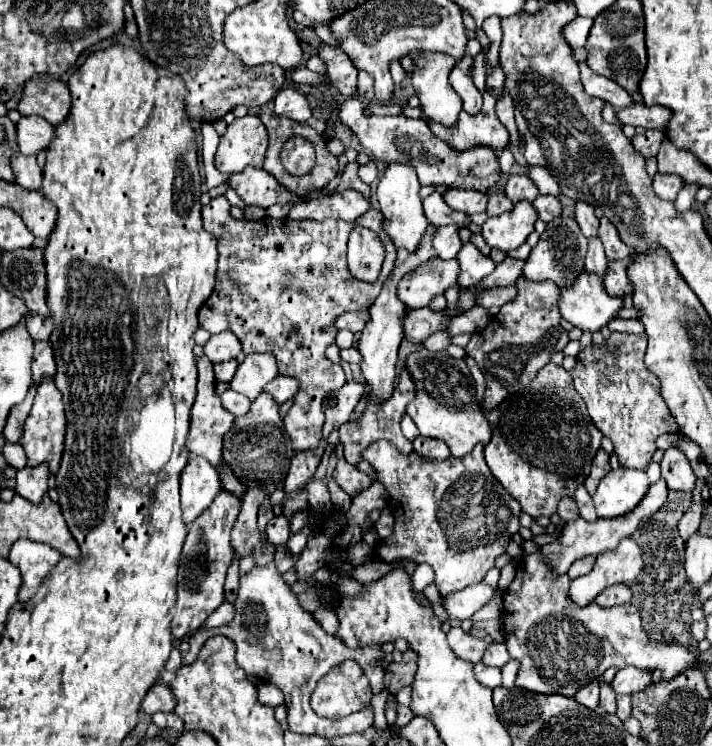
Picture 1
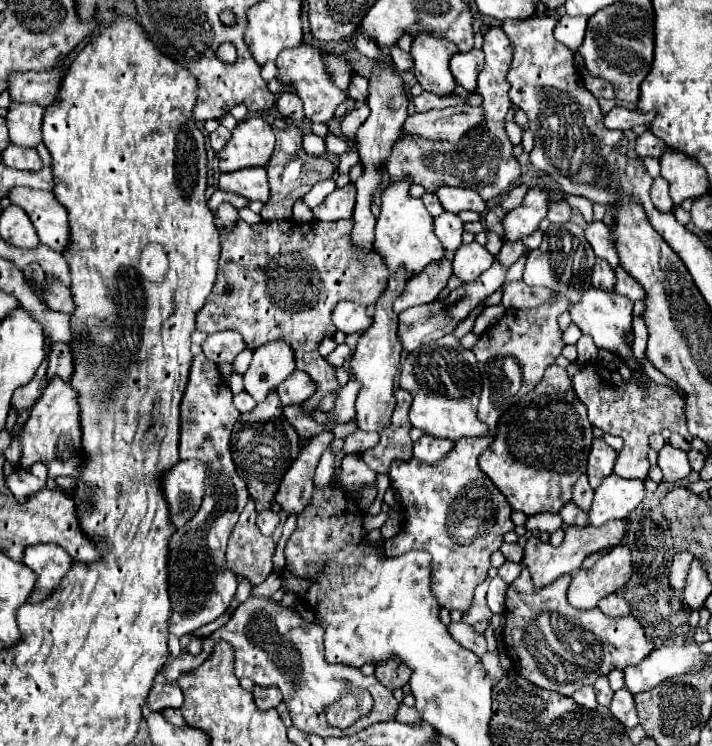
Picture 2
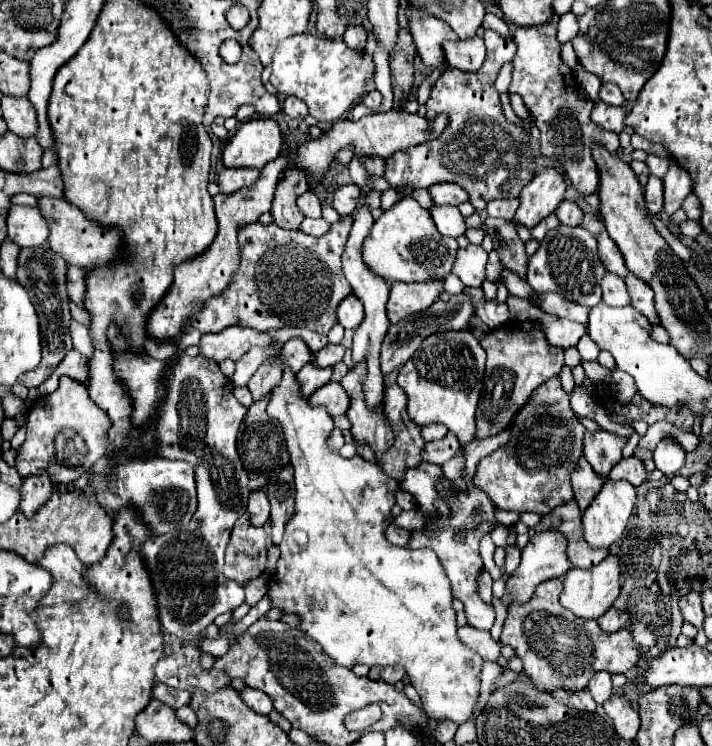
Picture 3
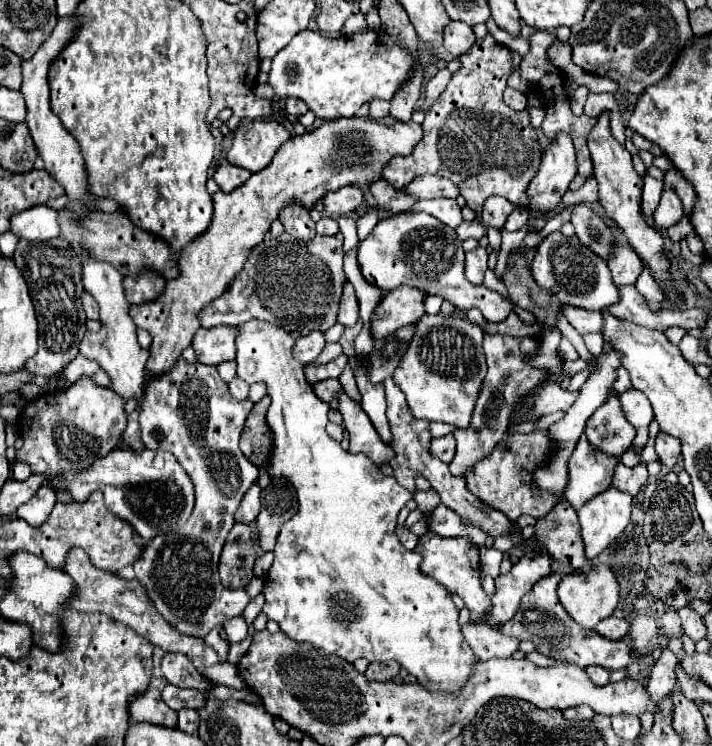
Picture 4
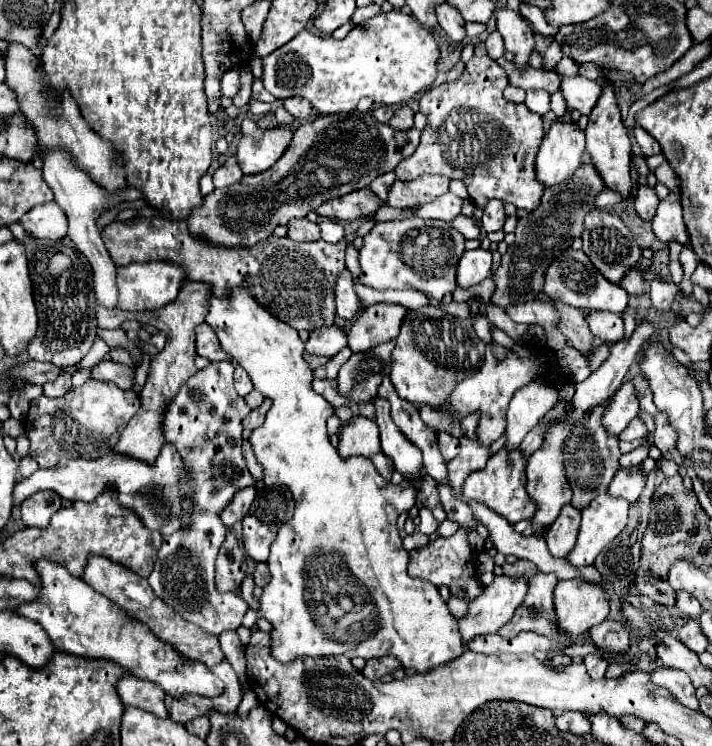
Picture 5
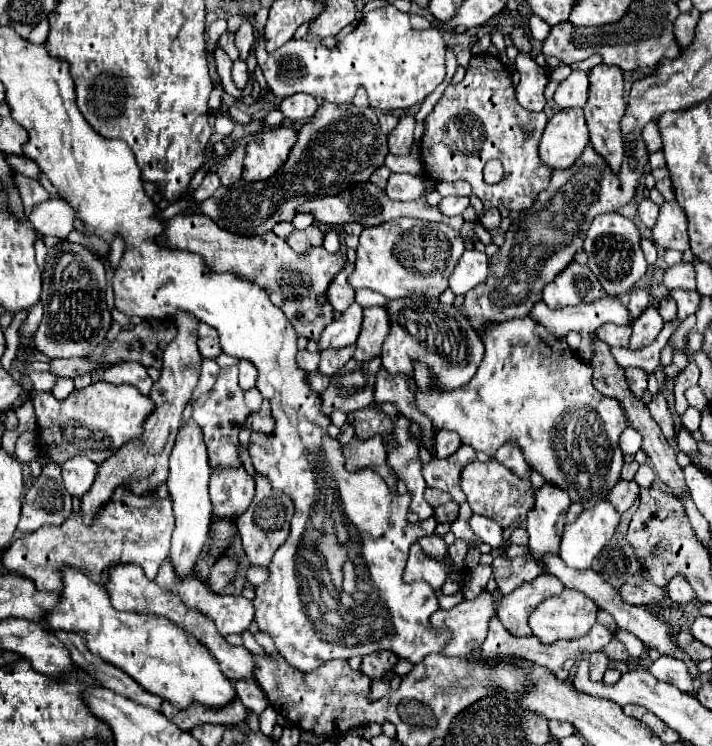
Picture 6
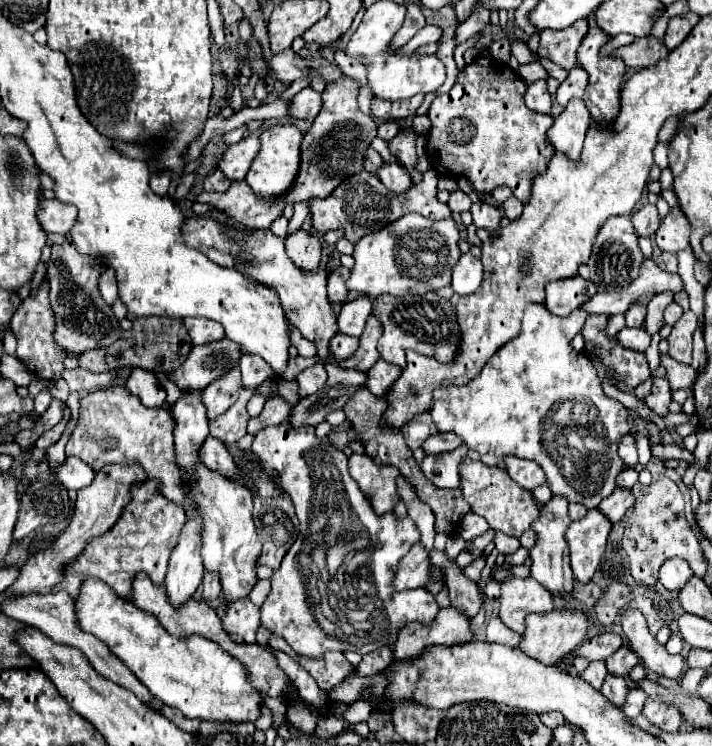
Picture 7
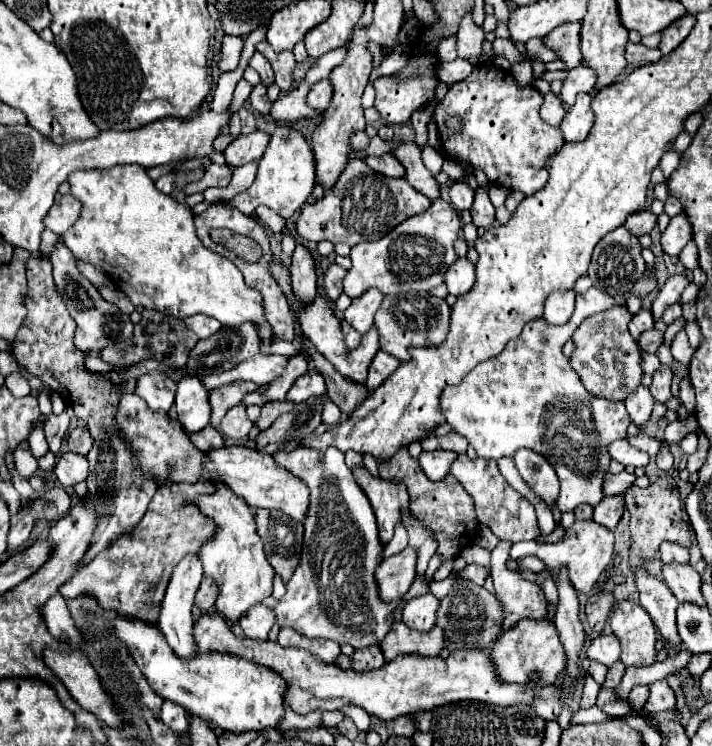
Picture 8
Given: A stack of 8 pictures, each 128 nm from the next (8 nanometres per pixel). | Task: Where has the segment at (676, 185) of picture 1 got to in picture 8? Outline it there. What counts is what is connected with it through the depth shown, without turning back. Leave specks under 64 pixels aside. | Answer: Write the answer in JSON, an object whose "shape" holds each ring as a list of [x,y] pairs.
{"shape":[[[642,210],[642,212],[634,212],[626,218],[624,226],[634,234],[634,236],[644,236],[650,234],[652,228],[656,226],[656,214],[650,210]]]}

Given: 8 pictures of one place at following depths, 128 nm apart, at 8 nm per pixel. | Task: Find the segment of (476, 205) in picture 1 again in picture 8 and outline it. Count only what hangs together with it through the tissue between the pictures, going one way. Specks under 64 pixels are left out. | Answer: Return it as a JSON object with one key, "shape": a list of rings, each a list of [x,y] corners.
{"shape":[[[392,154],[368,156],[368,158],[364,158],[364,162],[372,170],[376,170],[376,172],[380,172],[384,176],[390,176],[390,178],[402,178],[404,176],[404,166],[400,166],[400,162],[396,160],[396,156],[392,156]]]}

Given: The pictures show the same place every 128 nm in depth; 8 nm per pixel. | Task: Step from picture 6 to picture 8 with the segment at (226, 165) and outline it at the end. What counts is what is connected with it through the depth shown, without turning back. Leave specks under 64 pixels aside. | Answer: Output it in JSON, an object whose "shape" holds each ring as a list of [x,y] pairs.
{"shape":[[[256,130],[248,136],[240,134],[226,150],[224,150],[224,156],[228,160],[228,164],[232,166],[242,166],[242,164],[248,164],[252,160],[260,160],[266,146],[268,146],[268,134],[262,132],[262,130]]]}

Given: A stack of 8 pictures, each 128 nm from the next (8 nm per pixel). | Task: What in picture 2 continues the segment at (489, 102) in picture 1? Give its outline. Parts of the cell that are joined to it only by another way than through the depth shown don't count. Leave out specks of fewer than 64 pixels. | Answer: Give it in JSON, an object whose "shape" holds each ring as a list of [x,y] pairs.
{"shape":[[[452,106],[444,110],[428,110],[424,114],[412,114],[406,118],[400,134],[402,136],[422,136],[428,140],[460,140],[468,130],[484,122],[484,112],[480,106]]]}

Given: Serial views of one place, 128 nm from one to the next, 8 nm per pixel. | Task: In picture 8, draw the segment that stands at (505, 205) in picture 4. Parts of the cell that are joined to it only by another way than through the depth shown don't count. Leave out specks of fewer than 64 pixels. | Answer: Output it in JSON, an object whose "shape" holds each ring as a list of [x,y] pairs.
{"shape":[[[488,186],[484,188],[476,188],[474,194],[474,204],[472,204],[472,222],[478,228],[488,228],[494,224],[494,206],[488,198]]]}

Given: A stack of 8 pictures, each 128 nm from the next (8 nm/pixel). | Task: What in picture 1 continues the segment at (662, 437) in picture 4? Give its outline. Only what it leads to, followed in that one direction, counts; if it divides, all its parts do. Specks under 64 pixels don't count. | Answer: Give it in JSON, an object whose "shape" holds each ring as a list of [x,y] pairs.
{"shape":[[[666,450],[660,468],[662,468],[662,478],[668,484],[668,490],[682,490],[682,492],[694,490],[696,476],[690,468],[688,458],[684,458],[680,450]]]}

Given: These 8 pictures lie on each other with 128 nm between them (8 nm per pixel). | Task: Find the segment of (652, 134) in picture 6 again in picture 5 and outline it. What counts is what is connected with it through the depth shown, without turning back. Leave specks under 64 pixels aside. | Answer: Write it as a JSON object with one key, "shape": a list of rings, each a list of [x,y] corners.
{"shape":[[[636,126],[634,130],[632,130],[632,134],[634,134],[634,138],[636,138],[636,142],[640,144],[640,148],[642,148],[642,154],[648,158],[648,156],[652,156],[652,154],[660,154],[660,144],[642,128],[642,126]]]}

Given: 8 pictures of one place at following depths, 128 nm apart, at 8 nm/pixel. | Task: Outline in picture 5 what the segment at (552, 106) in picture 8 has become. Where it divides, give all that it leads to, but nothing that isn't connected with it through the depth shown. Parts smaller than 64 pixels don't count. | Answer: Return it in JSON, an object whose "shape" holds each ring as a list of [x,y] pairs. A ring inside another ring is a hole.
{"shape":[[[498,8],[496,12],[496,24],[498,32],[504,38],[504,46],[508,52],[514,54],[514,64],[518,70],[524,70],[528,66],[530,54],[534,52],[534,32],[530,24],[514,10]],[[528,90],[524,104],[528,106],[528,110],[544,116],[550,110],[550,94],[544,90]]]}

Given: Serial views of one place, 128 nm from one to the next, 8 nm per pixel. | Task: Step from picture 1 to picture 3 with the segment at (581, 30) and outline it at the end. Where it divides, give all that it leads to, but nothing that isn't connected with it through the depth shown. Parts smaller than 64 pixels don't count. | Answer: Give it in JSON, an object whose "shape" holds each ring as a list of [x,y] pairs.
{"shape":[[[572,12],[564,14],[558,22],[558,42],[560,44],[566,44],[574,38],[574,34],[578,32],[578,22],[576,22],[576,16]]]}

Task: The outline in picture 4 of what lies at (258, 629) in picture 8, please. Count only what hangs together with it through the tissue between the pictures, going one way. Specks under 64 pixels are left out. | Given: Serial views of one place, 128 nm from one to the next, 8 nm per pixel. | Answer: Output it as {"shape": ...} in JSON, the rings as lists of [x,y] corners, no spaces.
{"shape":[[[86,252],[84,260],[84,288],[100,306],[100,322],[102,330],[100,332],[86,332],[84,340],[80,342],[80,354],[96,360],[112,378],[112,390],[126,400],[136,396],[140,404],[140,430],[142,430],[142,442],[148,450],[168,450],[176,456],[176,460],[182,464],[182,468],[188,472],[194,490],[196,490],[196,506],[188,522],[172,536],[156,536],[148,546],[144,548],[142,558],[134,564],[136,580],[148,590],[150,600],[156,604],[158,612],[182,634],[192,634],[204,638],[214,626],[224,624],[226,620],[240,616],[250,602],[250,596],[246,594],[244,588],[240,590],[228,590],[222,586],[220,576],[218,576],[218,558],[222,552],[222,546],[226,542],[226,536],[230,528],[234,526],[234,512],[240,506],[244,492],[256,482],[258,478],[258,468],[244,458],[238,440],[244,428],[244,420],[248,412],[252,410],[250,400],[236,400],[228,392],[228,384],[220,378],[216,366],[206,366],[206,364],[186,364],[184,358],[178,360],[174,370],[168,374],[162,374],[158,378],[150,378],[146,382],[146,360],[150,356],[148,350],[140,348],[136,340],[136,326],[132,318],[128,316],[130,304],[124,298],[124,288],[122,288],[122,274],[108,262],[92,258],[92,254]]]}

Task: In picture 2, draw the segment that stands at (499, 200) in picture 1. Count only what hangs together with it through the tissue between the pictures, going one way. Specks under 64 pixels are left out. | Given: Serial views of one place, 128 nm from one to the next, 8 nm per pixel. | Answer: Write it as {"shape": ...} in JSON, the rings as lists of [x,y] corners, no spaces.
{"shape":[[[490,206],[490,208],[488,208],[488,212],[484,214],[486,228],[488,228],[488,230],[492,230],[492,232],[496,232],[502,240],[504,240],[504,230],[502,230],[500,222],[504,220],[504,214],[506,214],[506,212],[504,212],[500,206]]]}

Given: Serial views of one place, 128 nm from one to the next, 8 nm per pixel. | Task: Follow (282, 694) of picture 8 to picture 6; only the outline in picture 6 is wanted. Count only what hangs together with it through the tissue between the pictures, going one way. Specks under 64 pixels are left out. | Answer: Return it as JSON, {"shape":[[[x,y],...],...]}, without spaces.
{"shape":[[[66,568],[62,582],[64,590],[60,604],[48,614],[50,628],[80,634],[86,638],[92,654],[136,678],[136,682],[150,694],[158,694],[180,710],[194,702],[222,708],[238,696],[234,682],[222,674],[216,658],[212,658],[192,634],[180,630],[180,626],[168,618],[152,616],[148,612],[118,612],[104,586],[92,582],[76,568]]]}

